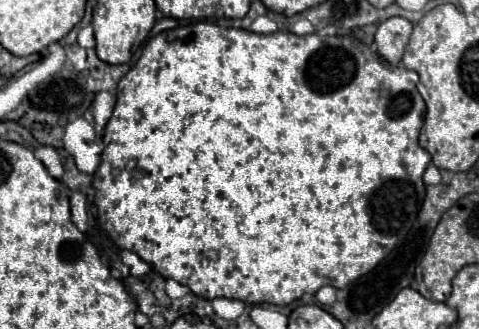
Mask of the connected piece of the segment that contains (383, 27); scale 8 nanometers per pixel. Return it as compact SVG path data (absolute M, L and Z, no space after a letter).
M391 17L383 23L379 23L377 33L375 33L375 43L377 43L379 55L385 61L389 61L391 65L397 65L407 47L411 29L413 29L413 25L403 17Z

